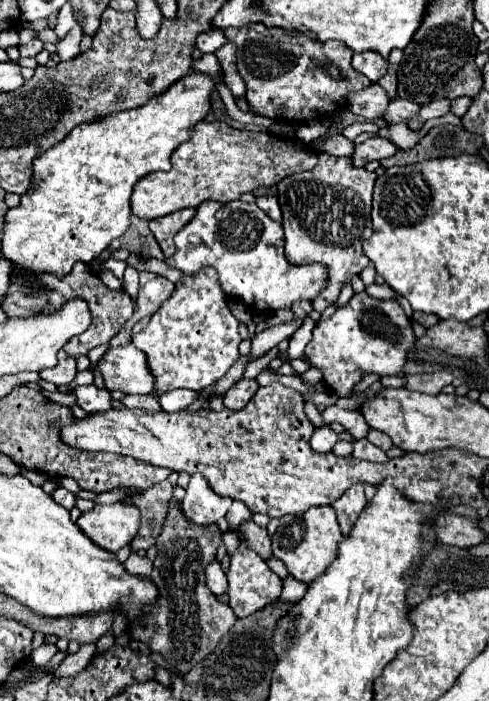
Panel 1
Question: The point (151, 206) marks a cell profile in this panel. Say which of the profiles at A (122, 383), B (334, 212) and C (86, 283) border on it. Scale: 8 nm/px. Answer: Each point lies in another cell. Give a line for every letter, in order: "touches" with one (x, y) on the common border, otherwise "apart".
A: apart
B: touches (301, 171)
C: apart

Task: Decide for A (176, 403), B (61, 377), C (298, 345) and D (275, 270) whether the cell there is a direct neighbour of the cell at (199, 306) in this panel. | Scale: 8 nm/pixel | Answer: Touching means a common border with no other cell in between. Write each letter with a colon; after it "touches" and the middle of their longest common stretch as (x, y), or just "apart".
A: touches (178, 388)
B: apart
C: apart
D: touches (216, 275)

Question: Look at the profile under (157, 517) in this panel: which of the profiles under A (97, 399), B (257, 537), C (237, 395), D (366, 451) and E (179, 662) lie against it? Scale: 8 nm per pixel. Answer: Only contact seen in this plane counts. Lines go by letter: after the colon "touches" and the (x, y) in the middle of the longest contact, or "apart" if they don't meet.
A: apart
B: apart
C: apart
D: apart
E: touches (164, 520)

